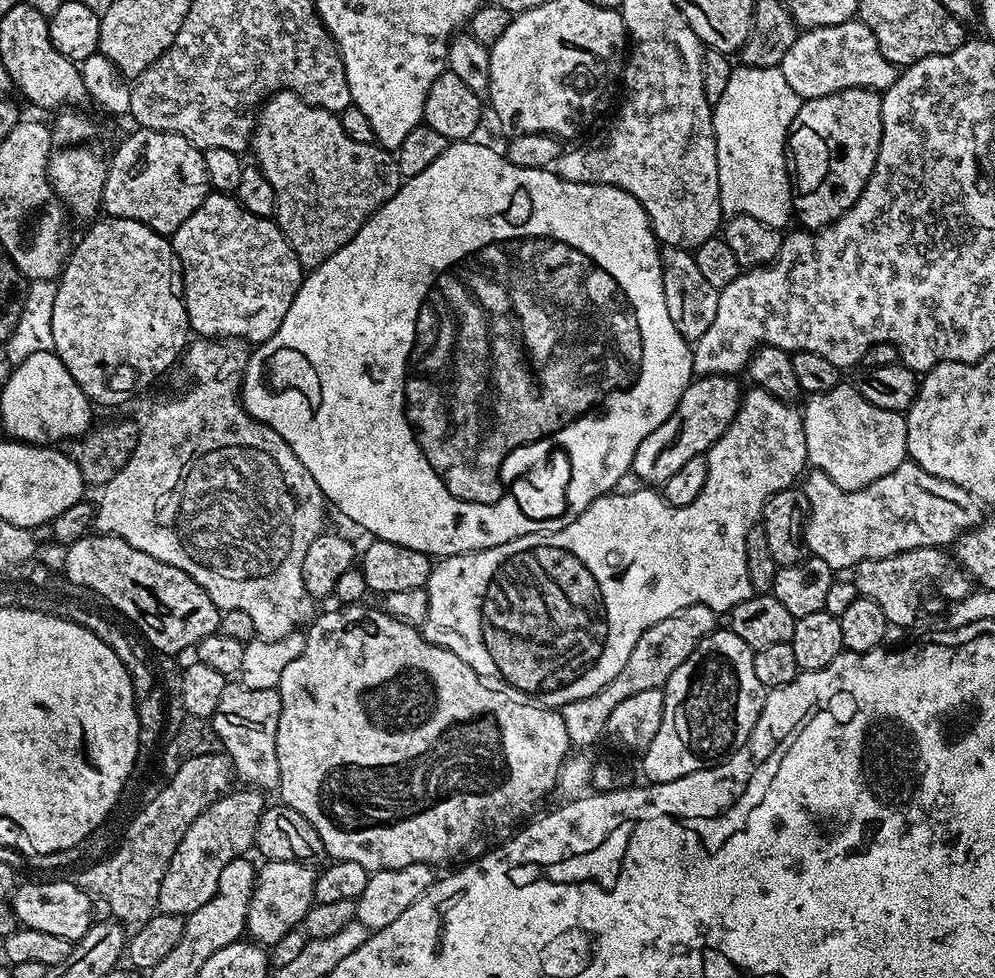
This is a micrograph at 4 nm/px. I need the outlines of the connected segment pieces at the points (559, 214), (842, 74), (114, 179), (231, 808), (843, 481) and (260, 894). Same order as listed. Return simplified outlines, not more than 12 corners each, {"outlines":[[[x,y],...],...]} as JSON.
{"outlines":[[[449,143],[240,399],[369,537],[570,526],[694,379],[626,190]],[[859,18],[801,31],[779,70],[801,101],[883,93],[898,68]],[[141,127],[103,211],[171,238],[210,195],[203,151]],[[240,786],[194,818],[158,890],[187,918],[256,843],[263,791]],[[809,395],[808,464],[847,492],[908,460],[905,413]],[[264,860],[247,935],[261,946],[303,925],[315,867]]]}

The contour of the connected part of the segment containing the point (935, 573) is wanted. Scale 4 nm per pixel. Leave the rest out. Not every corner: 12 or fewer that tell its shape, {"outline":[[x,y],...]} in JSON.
{"outline":[[938,548],[870,558],[856,591],[892,626],[971,596],[968,573]]}

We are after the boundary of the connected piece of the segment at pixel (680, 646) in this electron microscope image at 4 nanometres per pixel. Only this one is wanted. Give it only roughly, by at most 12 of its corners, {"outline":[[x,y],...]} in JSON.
{"outline":[[686,606],[634,642],[600,696],[664,683],[717,631],[710,606]]}

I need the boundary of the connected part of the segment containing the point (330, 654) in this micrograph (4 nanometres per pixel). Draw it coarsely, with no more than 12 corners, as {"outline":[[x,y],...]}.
{"outline":[[359,603],[278,689],[282,803],[369,874],[557,791],[560,711]]}

